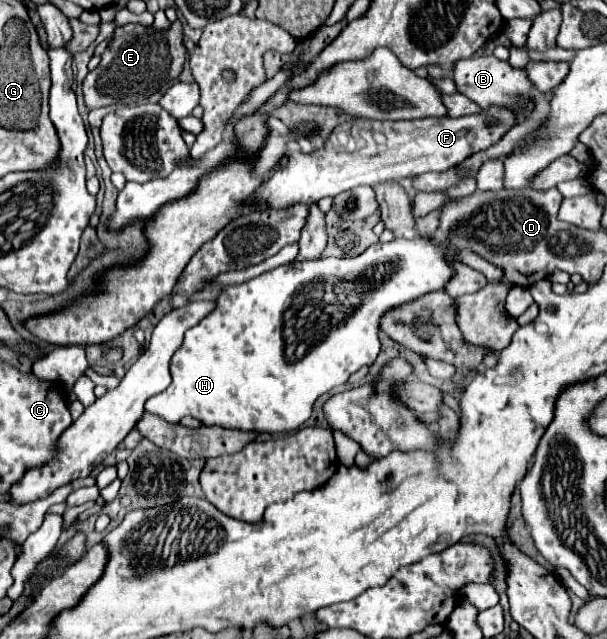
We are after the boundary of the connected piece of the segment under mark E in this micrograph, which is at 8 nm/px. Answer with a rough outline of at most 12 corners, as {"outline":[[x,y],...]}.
{"outline":[[179,20],[117,26],[85,106],[147,100],[185,64]]}

